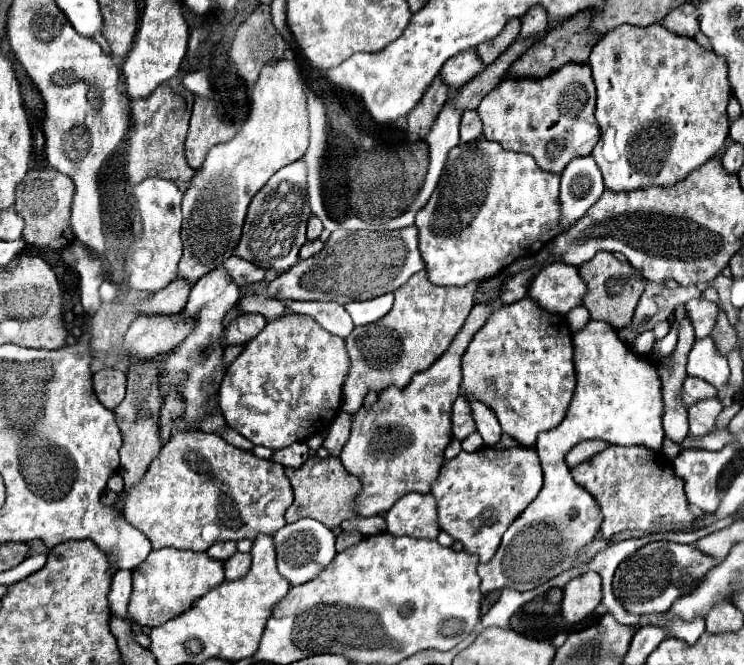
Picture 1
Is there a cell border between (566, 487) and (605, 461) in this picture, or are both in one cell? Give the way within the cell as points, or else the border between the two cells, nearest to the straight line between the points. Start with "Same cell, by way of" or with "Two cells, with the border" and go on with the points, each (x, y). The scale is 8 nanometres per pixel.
Two cells, with the border (570, 469), (573, 479), (593, 495), (598, 506), (601, 508), (602, 523), (600, 534)

